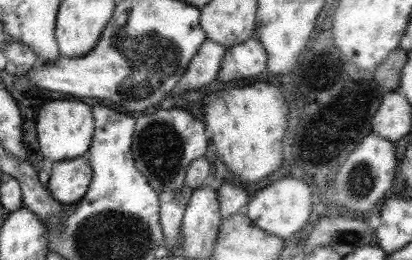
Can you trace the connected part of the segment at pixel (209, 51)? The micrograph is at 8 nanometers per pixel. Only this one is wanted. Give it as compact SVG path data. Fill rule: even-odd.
M211 40L203 41L173 90L195 90L215 79L224 51L225 47Z

